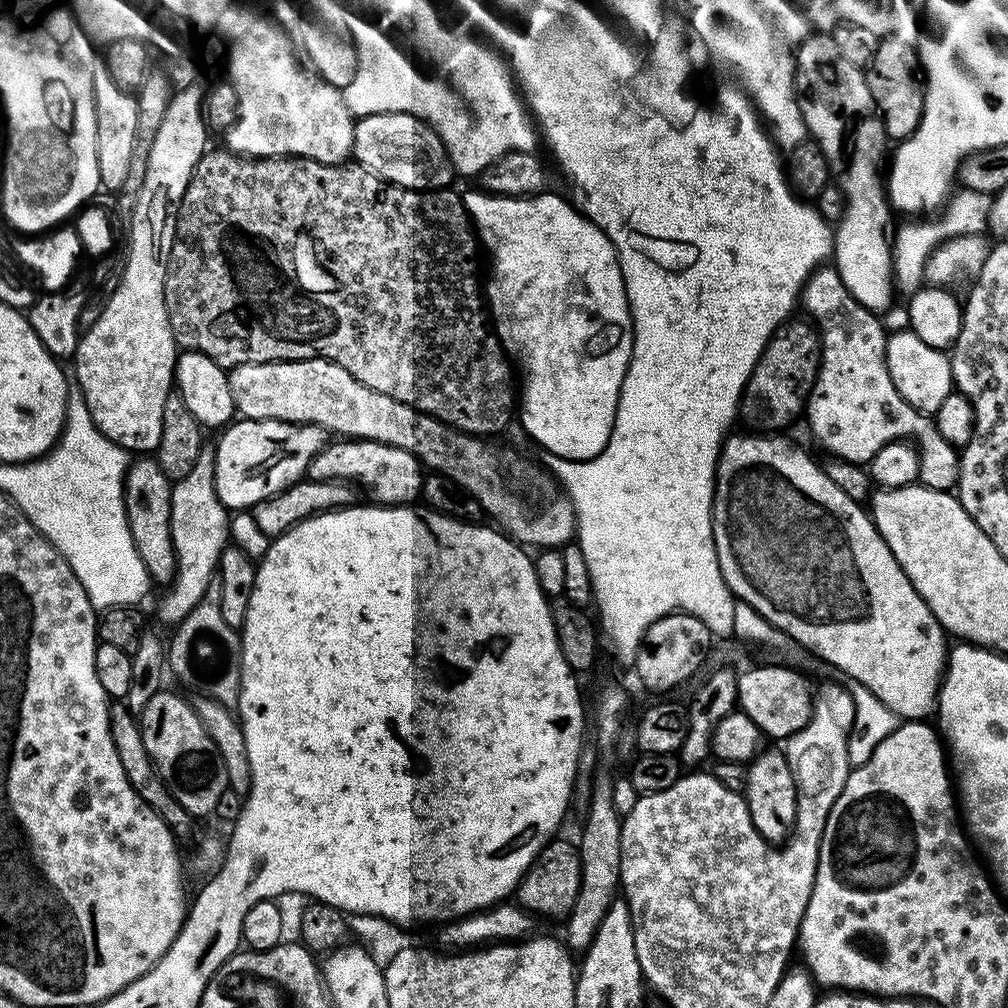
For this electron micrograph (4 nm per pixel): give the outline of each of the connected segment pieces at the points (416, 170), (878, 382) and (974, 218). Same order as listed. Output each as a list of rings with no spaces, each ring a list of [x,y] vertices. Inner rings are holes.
[[[378,113],[359,117],[352,139],[353,159],[384,181],[420,191],[447,187],[454,177],[444,144],[427,123],[410,113]]]
[[[821,266],[809,276],[802,293],[802,308],[803,304],[820,334],[820,367],[816,373],[816,383],[812,385],[806,400],[808,428],[812,431],[813,438],[828,451],[829,457],[864,466],[875,458],[882,446],[904,442],[912,438],[908,436],[916,436],[914,444],[920,454],[919,483],[926,488],[951,489],[960,475],[957,449],[953,448],[950,442],[946,442],[942,434],[938,434],[936,421],[931,415],[910,406],[910,402],[906,402],[902,394],[898,394],[886,362],[889,333],[884,332],[883,326],[880,325],[881,317],[869,308],[863,308],[852,297],[850,290],[846,290],[840,273],[832,266]]]
[[[959,189],[942,211],[933,213],[932,220],[920,218],[918,222],[904,223],[892,236],[893,279],[897,289],[913,295],[923,285],[923,268],[926,259],[939,246],[962,235],[985,233],[988,229],[989,214],[993,197],[987,192]],[[959,192],[959,193],[958,193]],[[946,210],[946,211],[945,211]]]

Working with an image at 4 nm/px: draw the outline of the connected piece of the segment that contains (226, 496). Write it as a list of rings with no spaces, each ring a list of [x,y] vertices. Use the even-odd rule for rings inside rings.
[[[240,418],[229,423],[219,436],[220,441],[214,444],[216,493],[229,510],[251,509],[253,504],[305,479],[310,462],[326,443],[323,428],[313,424],[291,424],[277,420]]]

